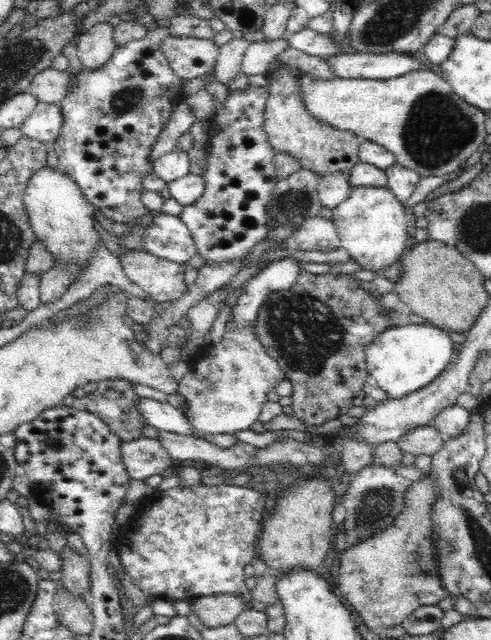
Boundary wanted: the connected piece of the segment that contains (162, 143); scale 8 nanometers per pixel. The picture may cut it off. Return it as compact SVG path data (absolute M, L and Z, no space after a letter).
M184 98L180 104L174 107L172 116L166 124L166 128L160 134L160 140L156 142L154 150L152 150L152 161L161 158L165 153L173 152L178 148L180 137L190 131L190 128L196 121L193 109Z

